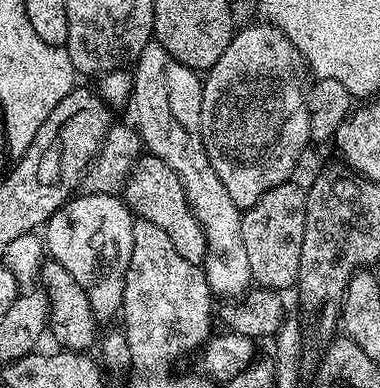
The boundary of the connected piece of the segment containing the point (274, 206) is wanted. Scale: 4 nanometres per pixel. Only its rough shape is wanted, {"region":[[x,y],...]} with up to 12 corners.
{"region":[[282,181],[242,214],[250,279],[297,282],[306,189]]}

